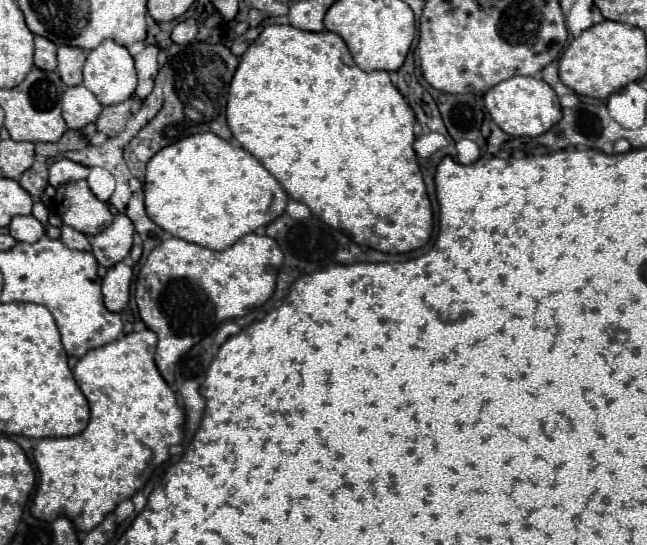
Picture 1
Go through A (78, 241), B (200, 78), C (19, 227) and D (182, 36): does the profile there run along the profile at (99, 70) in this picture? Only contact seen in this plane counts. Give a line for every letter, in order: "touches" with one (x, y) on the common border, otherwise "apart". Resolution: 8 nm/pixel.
A: apart
B: apart
C: apart
D: apart

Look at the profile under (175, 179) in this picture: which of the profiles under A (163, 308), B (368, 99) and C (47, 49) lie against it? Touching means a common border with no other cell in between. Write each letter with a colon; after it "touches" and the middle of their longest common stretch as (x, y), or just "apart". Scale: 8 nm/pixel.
A: touches (210, 247)
B: touches (267, 170)
C: apart

